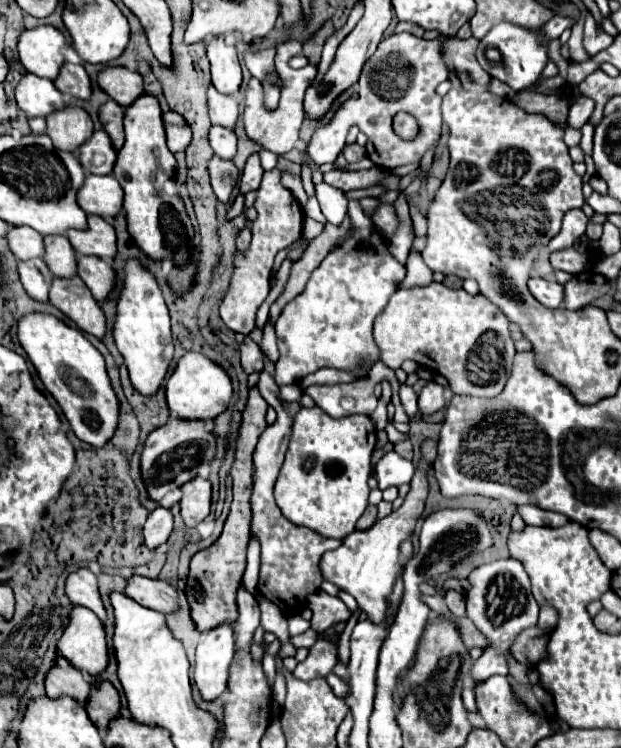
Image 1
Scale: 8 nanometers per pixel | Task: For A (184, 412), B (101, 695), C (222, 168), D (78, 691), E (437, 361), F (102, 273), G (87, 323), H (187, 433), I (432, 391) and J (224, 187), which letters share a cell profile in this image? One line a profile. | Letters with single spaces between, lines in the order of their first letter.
A
B
C J
D
E
F
G
H
I

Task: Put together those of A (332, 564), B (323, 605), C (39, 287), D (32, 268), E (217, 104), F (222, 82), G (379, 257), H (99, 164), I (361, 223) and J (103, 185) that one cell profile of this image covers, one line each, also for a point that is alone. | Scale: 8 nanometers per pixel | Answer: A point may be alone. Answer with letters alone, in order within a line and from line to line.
A
B
C D
E
F
G I
H
J

